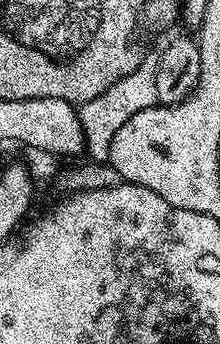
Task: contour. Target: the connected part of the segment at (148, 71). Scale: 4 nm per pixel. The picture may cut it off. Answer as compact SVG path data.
M158 51L142 55L138 68L128 76L122 77L112 89L80 105L78 116L85 140L84 149L93 162L107 162L110 159L113 136L117 134L117 129L129 120L129 116L136 115L137 112L158 103L155 78L157 78L157 68L160 62L159 55Z

